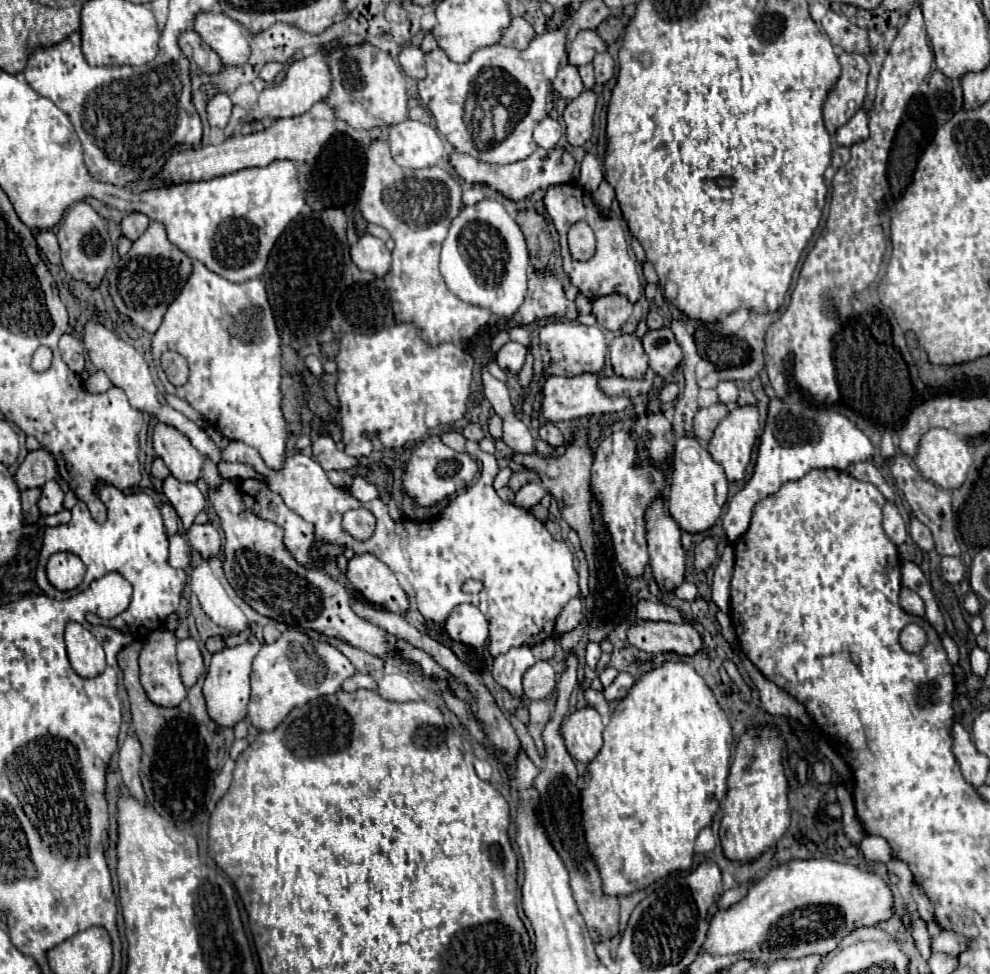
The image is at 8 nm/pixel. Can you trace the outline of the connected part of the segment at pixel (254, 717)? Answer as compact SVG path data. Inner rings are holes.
M289 629L281 633L277 641L265 643L253 659L251 701L247 717L255 729L273 731L289 715L291 709L301 707L317 697L335 693L337 689L341 689L341 683L351 675L355 675L355 667L339 649L329 643L313 641L309 635L297 629Z

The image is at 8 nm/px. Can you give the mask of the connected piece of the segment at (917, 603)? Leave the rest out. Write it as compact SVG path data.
M907 587L901 589L901 593L899 593L899 603L901 603L901 607L903 607L907 613L911 613L911 615L919 615L919 617L925 615L925 603L921 601L921 597L919 597L915 591L911 591L911 589L907 589Z

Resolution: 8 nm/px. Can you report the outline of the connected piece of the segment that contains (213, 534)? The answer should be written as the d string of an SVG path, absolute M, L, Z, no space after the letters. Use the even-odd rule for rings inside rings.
M211 523L193 525L187 531L187 537L189 537L191 547L203 559L211 559L211 557L217 557L221 553L221 537L219 537L219 531Z

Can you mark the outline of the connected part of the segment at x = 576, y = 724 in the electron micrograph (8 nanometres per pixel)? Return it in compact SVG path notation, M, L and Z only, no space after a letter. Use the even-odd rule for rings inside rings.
M583 707L571 713L561 725L561 735L569 755L583 765L591 763L603 745L601 715L593 707Z

